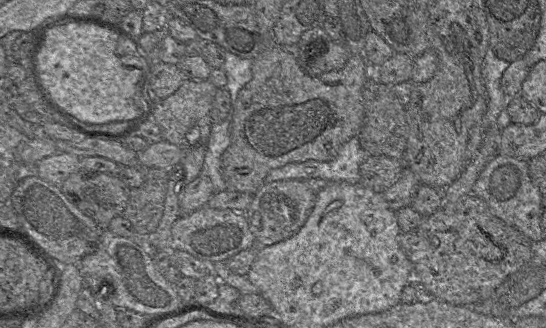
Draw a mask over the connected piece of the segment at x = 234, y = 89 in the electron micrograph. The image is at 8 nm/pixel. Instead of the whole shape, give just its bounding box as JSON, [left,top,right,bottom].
[220,51,253,112]

